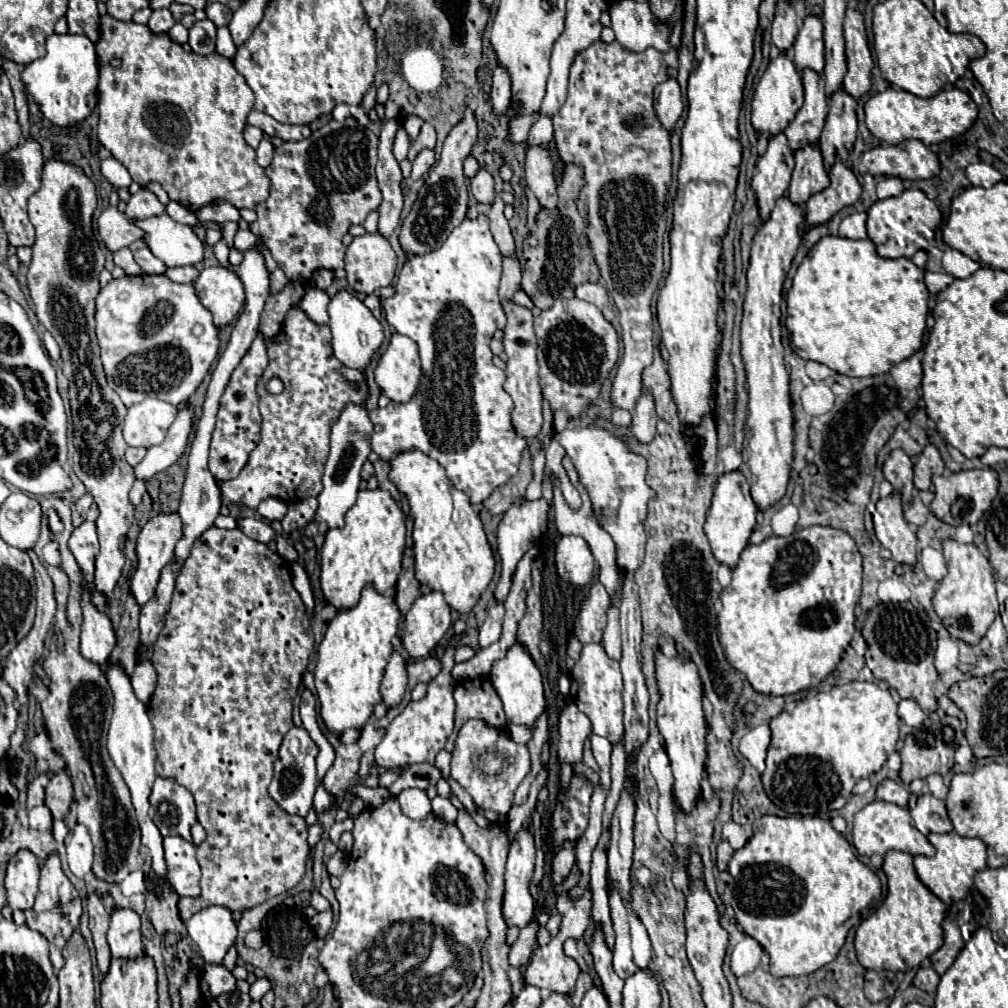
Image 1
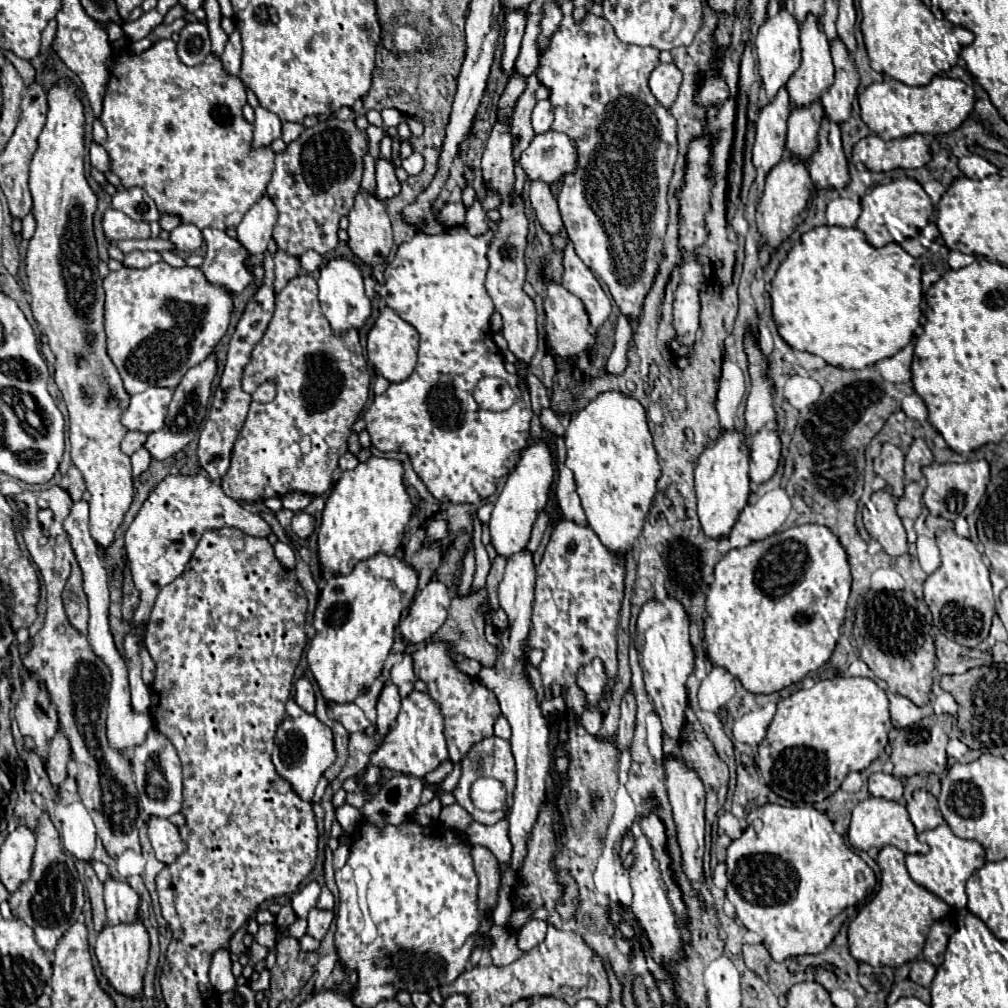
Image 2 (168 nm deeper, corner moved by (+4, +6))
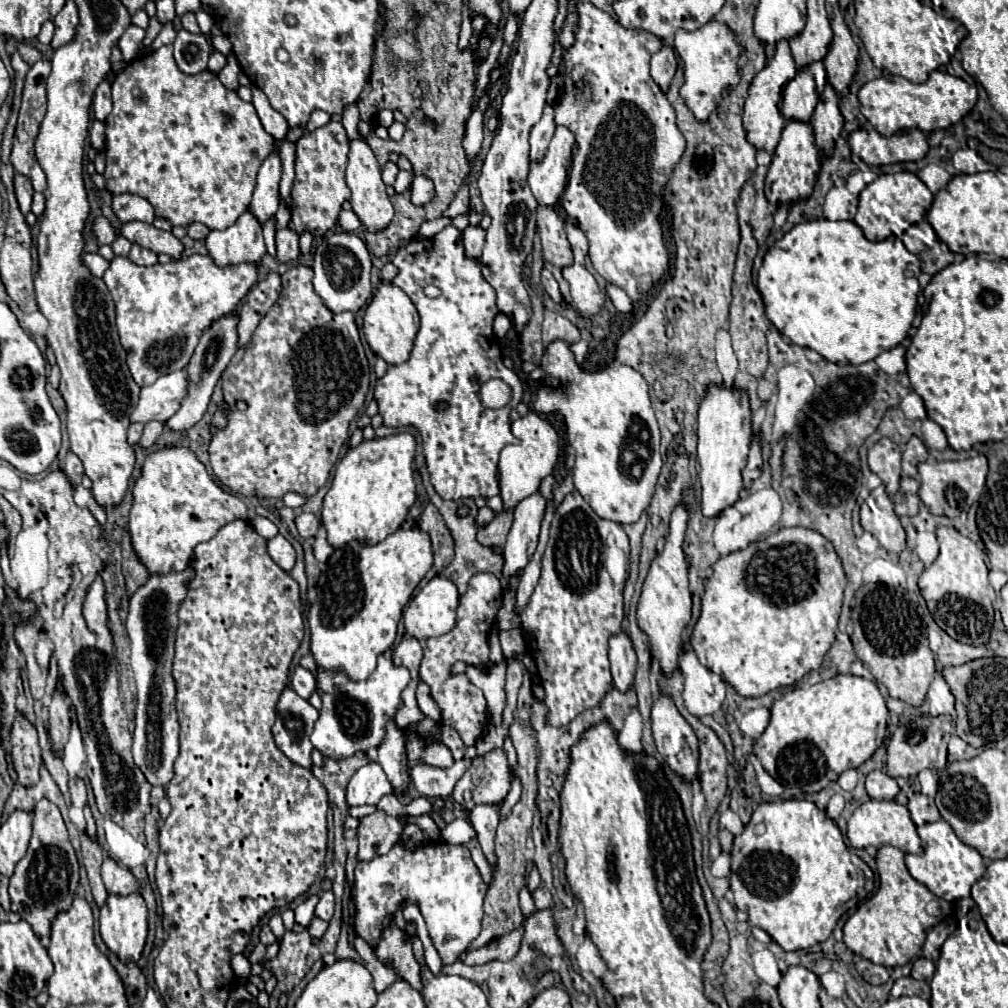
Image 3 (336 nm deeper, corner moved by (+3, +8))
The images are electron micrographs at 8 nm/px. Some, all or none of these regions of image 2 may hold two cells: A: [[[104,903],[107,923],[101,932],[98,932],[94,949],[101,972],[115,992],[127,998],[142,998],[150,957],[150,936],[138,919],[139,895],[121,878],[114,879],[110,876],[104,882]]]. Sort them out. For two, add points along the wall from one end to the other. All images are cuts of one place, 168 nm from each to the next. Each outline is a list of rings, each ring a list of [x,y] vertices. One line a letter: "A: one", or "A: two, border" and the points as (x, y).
A: two, border (138, 919), (131, 923), (106, 925)

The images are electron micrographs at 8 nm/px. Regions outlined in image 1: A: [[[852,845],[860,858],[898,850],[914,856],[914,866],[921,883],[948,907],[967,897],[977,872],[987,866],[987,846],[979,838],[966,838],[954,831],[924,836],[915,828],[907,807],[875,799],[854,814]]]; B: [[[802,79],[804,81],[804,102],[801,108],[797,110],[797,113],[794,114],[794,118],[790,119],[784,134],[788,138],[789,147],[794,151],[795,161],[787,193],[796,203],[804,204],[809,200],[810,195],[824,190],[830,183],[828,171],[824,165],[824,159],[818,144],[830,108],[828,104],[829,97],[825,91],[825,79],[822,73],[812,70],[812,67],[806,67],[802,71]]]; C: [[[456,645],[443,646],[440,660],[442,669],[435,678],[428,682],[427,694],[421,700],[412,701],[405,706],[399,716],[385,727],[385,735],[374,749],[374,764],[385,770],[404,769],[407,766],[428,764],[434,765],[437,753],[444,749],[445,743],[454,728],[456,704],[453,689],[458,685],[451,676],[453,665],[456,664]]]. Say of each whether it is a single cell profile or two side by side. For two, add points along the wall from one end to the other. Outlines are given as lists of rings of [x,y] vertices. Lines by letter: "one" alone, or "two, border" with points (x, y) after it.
A: two, border (927, 837), (926, 839), (935, 851), (934, 854), (930, 856), (918, 854), (914, 857)
B: two, border (817, 143), (806, 142), (793, 150)
C: one

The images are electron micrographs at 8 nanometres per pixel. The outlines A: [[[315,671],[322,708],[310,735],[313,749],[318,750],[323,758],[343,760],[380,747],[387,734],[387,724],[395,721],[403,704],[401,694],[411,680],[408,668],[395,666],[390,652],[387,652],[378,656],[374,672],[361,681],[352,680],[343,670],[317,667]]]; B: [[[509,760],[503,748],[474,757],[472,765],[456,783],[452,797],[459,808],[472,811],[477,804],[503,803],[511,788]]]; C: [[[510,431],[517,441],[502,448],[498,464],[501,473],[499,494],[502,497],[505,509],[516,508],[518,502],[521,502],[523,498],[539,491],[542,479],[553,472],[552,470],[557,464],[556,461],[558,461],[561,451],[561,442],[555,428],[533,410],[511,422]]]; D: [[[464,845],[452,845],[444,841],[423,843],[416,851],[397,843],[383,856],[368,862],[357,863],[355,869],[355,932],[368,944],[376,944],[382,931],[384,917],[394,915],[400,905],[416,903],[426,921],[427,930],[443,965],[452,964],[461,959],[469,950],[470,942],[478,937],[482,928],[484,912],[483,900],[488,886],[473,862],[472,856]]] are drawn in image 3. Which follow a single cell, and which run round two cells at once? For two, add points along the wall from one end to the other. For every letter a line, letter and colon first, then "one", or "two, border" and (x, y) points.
A: one
B: one
C: one
D: one

